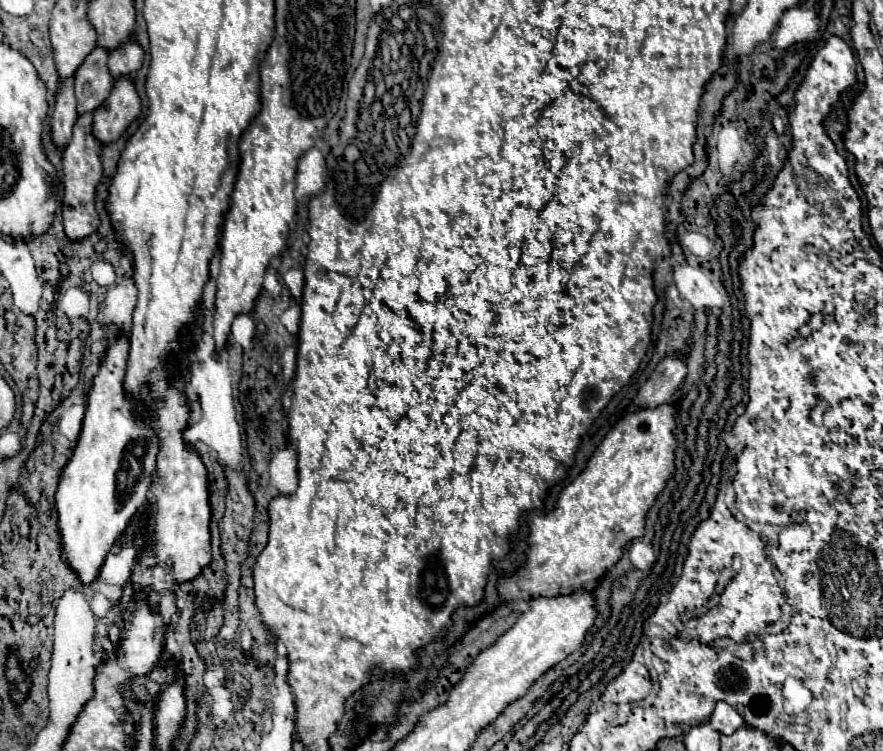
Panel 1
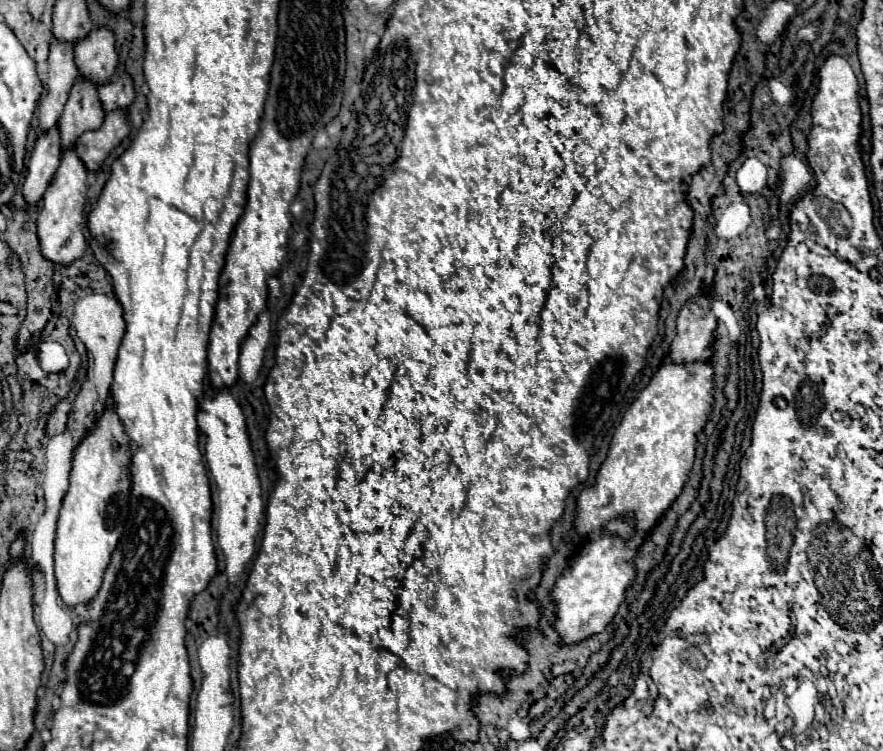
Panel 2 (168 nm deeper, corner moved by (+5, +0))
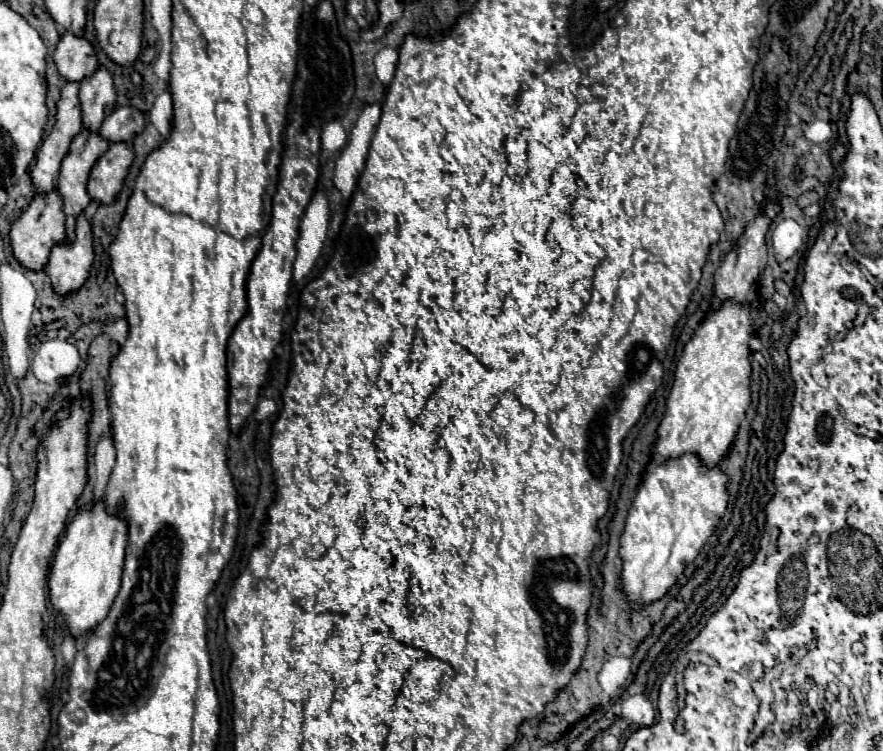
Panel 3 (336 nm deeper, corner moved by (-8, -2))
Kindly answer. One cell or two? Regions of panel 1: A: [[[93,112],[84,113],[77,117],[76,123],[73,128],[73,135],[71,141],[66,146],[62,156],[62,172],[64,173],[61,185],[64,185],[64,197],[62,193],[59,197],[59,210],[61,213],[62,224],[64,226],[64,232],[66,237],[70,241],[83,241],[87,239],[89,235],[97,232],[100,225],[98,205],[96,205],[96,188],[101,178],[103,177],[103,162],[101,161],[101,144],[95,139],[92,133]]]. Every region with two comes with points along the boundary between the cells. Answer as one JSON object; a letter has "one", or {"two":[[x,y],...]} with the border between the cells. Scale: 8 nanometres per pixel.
{"A":"one"}

